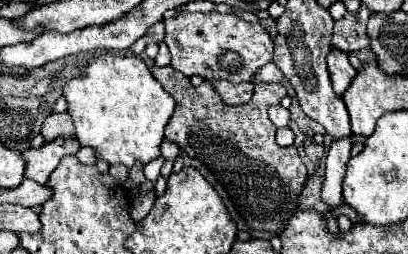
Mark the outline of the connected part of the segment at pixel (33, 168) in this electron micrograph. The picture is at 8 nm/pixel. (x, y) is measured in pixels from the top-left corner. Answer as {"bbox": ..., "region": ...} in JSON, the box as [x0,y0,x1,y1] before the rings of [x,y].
{"bbox":[23,139,79,183],"region":[[[57,139],[53,143],[45,143],[39,149],[29,149],[23,153],[23,161],[25,161],[25,177],[33,179],[37,183],[47,183],[51,173],[55,171],[55,167],[59,165],[59,161],[65,155],[75,155],[79,149],[79,141],[77,139]]]}

